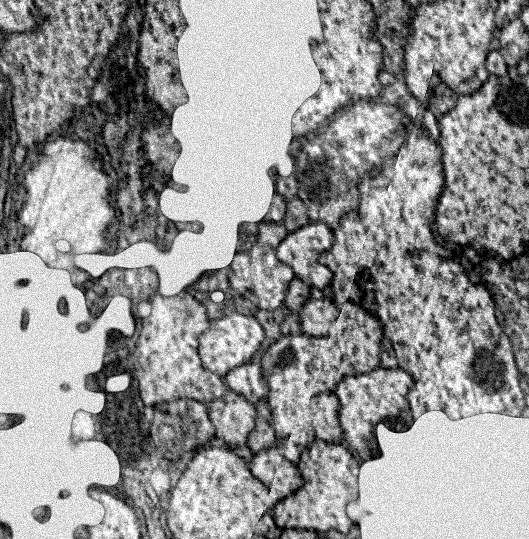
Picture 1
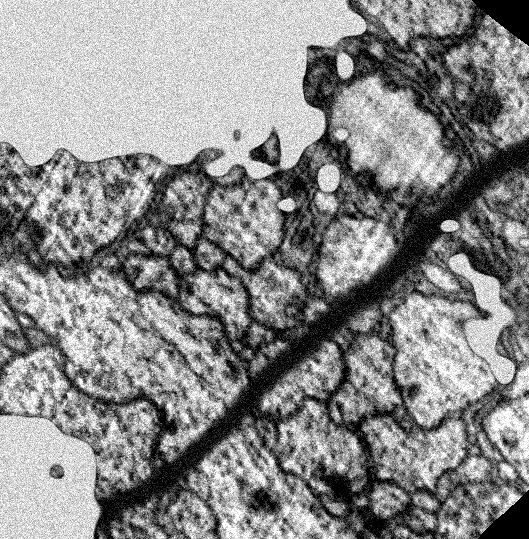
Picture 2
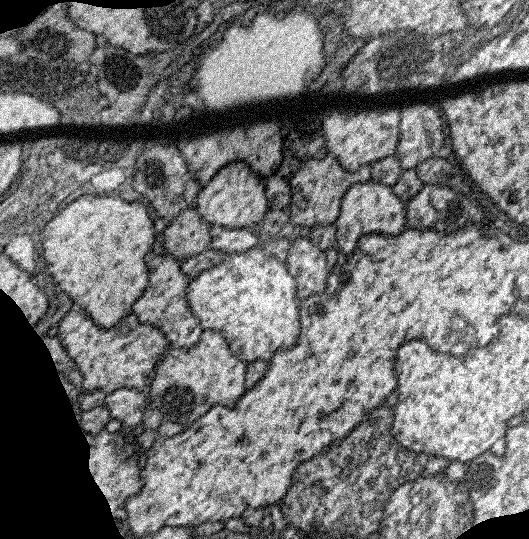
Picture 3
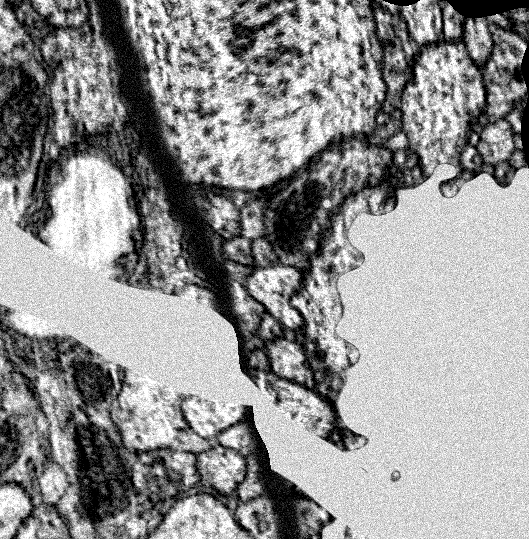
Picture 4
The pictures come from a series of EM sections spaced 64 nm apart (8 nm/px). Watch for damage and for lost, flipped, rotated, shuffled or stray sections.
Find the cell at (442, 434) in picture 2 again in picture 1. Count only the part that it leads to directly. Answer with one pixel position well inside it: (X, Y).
(332, 498)

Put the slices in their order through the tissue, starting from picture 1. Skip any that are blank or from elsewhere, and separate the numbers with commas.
1, 4, 3, 2

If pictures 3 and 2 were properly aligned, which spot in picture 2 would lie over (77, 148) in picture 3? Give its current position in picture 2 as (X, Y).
(491, 266)

